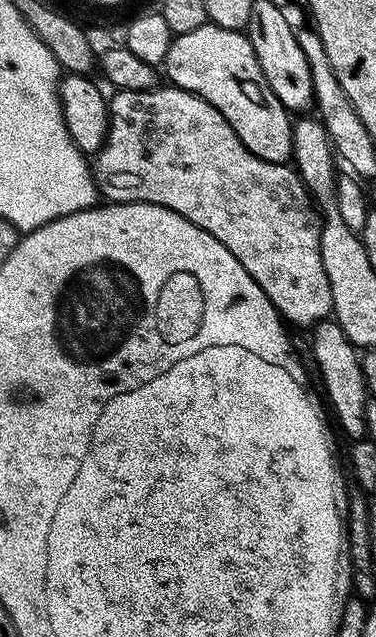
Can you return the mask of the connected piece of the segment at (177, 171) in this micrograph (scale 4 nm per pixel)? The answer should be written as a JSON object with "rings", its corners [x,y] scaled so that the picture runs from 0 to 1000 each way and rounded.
{"rings":[[[473,138],[434,140],[319,141],[301,148],[303,152],[293,152],[287,206],[277,215],[271,232],[250,243],[242,257],[245,279],[253,283],[261,303],[271,309],[277,306],[282,309],[277,312],[301,320],[370,317],[449,327],[460,333],[471,333],[471,339],[492,339],[492,345],[503,345],[513,352],[524,352],[524,358],[556,364],[556,370],[566,370],[566,377],[588,377],[588,383],[598,383],[598,389],[609,389],[609,396],[620,396],[620,402],[630,402],[641,421],[652,421],[652,427],[662,427],[662,433],[673,433],[673,440],[705,458],[705,465],[715,465],[715,471],[742,488],[742,498],[753,501],[755,507],[771,509],[777,513],[785,510],[835,515],[846,505],[872,504],[886,493],[886,458],[875,452],[875,433],[864,433],[864,414],[854,414],[854,370],[848,369],[854,338],[827,306],[816,303],[816,294],[809,292],[806,281],[795,278],[795,268],[747,254],[718,254],[673,245],[673,239],[662,239],[662,232],[652,232],[652,226],[641,226],[641,220],[630,214],[630,207],[620,207],[609,188],[598,188],[598,182],[588,182],[588,176],[577,176],[577,170],[566,170],[566,163],[556,163],[527,148],[508,148],[500,141]]]}

